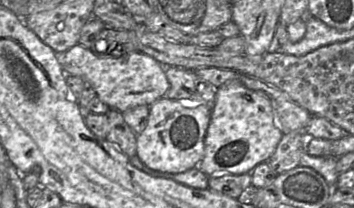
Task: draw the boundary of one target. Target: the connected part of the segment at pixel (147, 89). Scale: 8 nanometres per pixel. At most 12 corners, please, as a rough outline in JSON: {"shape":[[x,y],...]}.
{"shape":[[76,44],[57,53],[110,109],[166,95],[164,66],[133,51],[100,57]]}

